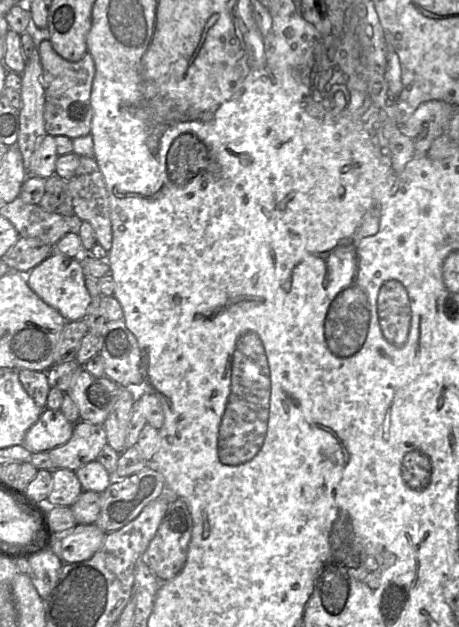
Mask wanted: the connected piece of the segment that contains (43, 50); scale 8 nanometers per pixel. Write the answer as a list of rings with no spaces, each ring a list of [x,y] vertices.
[[[41,37],[37,49],[42,64],[42,84],[45,91],[44,120],[46,133],[52,136],[63,135],[70,139],[91,134],[93,109],[91,91],[95,76],[95,63],[87,52],[78,62],[61,57],[52,47],[50,40]]]

